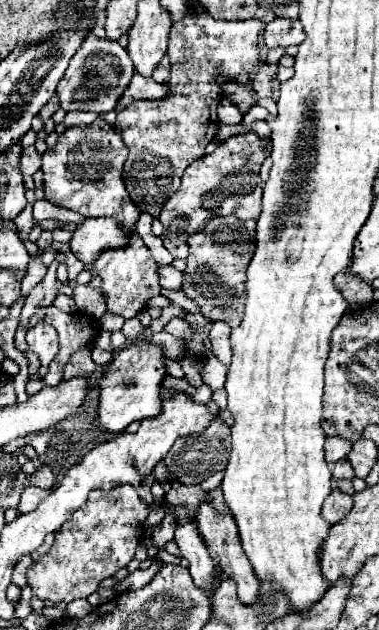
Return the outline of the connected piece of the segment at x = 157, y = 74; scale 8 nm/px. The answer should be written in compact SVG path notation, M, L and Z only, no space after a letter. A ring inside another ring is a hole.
M163 58L161 62L159 62L159 66L153 70L153 80L157 80L157 82L169 82L169 58Z

